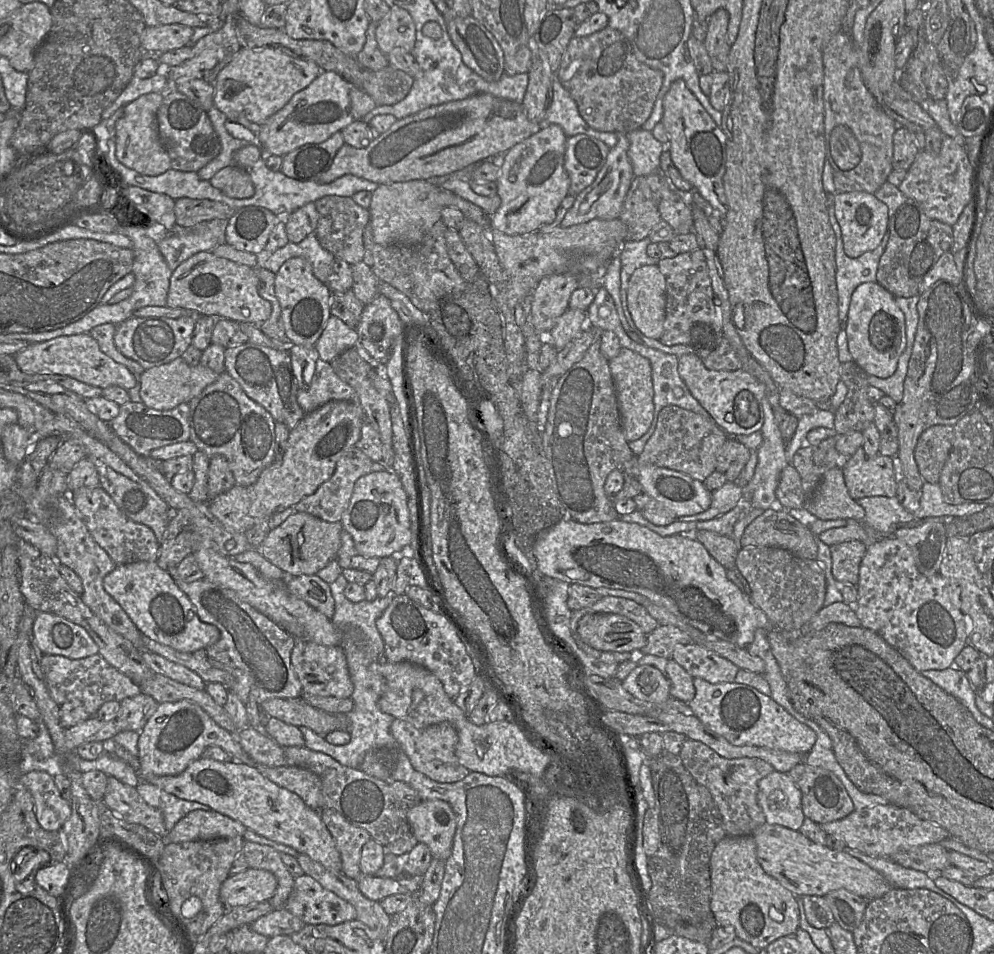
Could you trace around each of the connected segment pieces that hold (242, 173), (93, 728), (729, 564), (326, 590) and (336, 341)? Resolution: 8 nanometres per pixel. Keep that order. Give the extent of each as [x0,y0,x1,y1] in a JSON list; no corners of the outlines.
[[209,165,255,198],[66,716,120,753],[695,530,742,569],[285,574,335,619],[315,315,357,363]]

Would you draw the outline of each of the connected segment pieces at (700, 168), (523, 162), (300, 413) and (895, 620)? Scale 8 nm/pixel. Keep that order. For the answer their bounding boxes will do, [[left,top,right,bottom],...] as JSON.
[[662,79,727,218],[491,124,570,235],[225,342,306,430],[854,537,969,672]]

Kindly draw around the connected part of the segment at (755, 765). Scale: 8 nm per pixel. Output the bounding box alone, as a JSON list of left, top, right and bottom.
[679,739,775,837]

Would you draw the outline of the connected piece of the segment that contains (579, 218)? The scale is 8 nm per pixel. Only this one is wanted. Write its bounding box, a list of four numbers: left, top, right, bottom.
[561,133,634,227]

